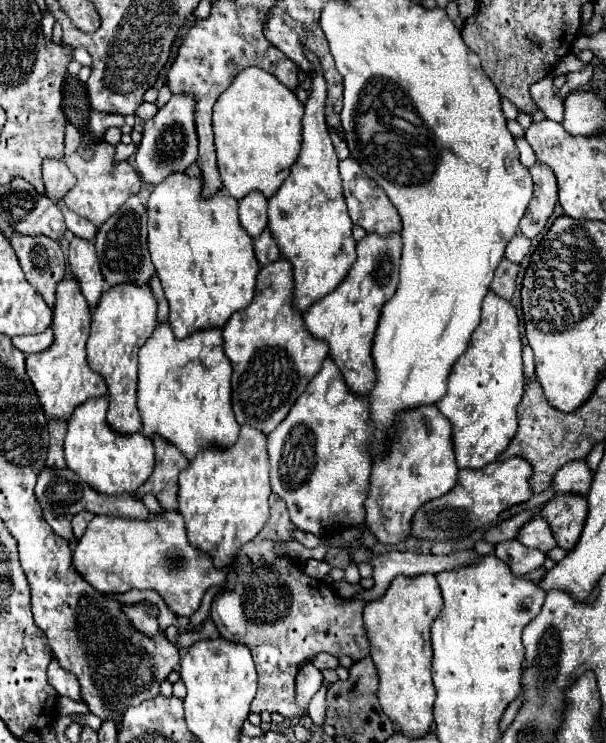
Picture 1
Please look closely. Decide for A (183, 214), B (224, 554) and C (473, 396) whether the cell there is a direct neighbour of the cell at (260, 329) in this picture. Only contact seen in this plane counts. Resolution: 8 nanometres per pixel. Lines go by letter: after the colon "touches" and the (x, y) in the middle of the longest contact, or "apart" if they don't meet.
A: touches (250, 301)
B: touches (255, 427)
C: apart

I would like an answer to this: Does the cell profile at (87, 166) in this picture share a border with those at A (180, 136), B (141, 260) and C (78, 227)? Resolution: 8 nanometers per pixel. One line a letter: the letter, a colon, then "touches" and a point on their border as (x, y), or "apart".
A: touches (139, 173)
B: touches (118, 209)
C: touches (79, 214)

